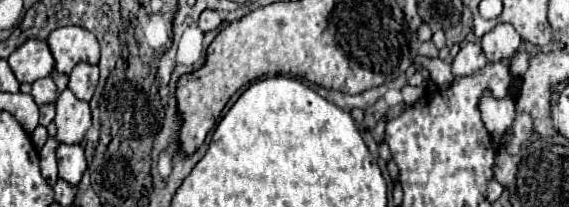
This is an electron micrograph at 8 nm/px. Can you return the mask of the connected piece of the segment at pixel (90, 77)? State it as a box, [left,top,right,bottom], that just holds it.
[68,62,98,102]

